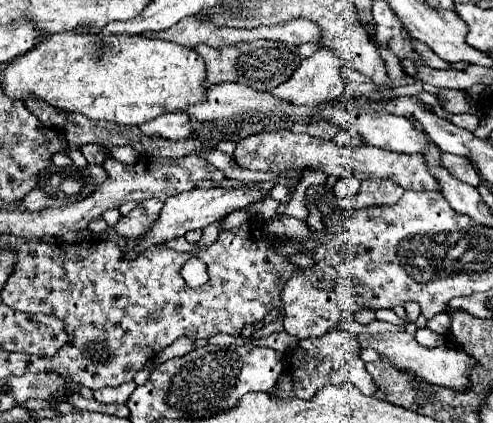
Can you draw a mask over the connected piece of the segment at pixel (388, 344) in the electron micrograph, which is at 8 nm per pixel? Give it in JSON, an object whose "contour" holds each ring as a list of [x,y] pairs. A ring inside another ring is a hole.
{"contour":[[[405,331],[399,333],[383,333],[383,335],[359,335],[359,344],[361,348],[373,348],[379,355],[383,355],[385,359],[393,361],[395,365],[399,365],[401,369],[409,369],[415,375],[419,375],[421,379],[425,379],[431,385],[439,385],[439,387],[447,387],[453,389],[457,393],[465,393],[471,389],[471,381],[469,381],[469,373],[477,367],[477,361],[473,361],[473,357],[469,357],[467,353],[461,353],[459,349],[453,347],[421,347],[415,337],[411,337]]]}

